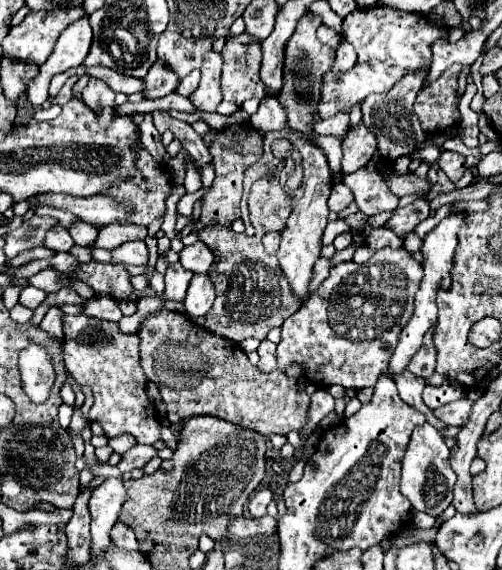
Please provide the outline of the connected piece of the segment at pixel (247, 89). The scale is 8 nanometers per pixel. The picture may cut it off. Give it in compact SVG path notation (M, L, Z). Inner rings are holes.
M248 35L228 39L222 49L222 93L224 99L218 105L220 115L234 115L242 101L254 97L264 99L264 85L260 85L260 45L248 41Z

